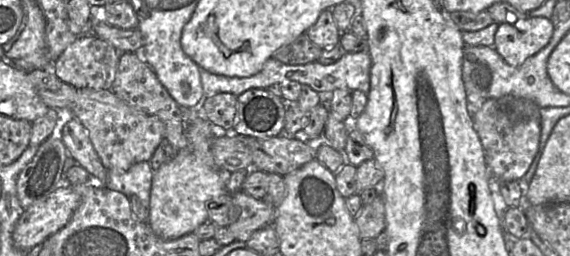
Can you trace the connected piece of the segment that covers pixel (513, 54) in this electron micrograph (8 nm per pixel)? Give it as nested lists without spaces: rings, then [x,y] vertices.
[[[528,16],[513,24],[499,24],[493,47],[509,65],[519,66],[544,48],[553,32],[554,25],[549,18]]]

